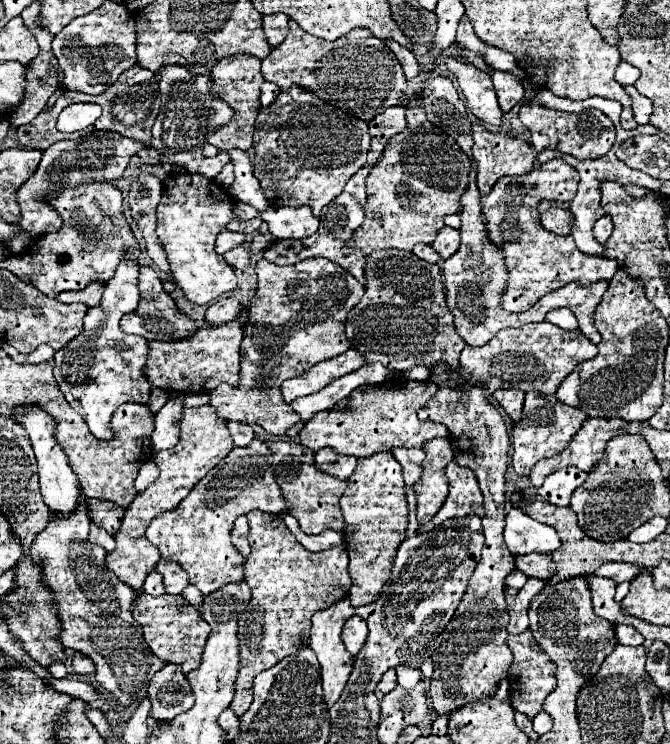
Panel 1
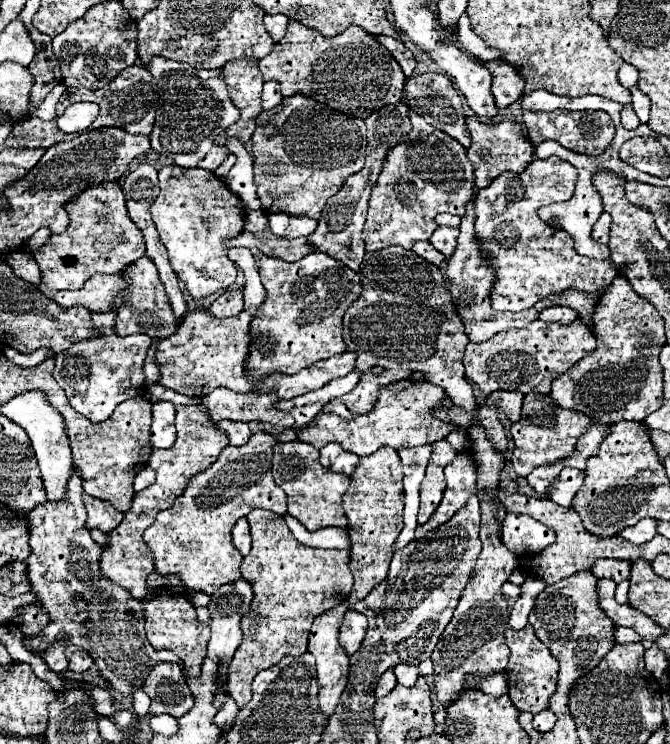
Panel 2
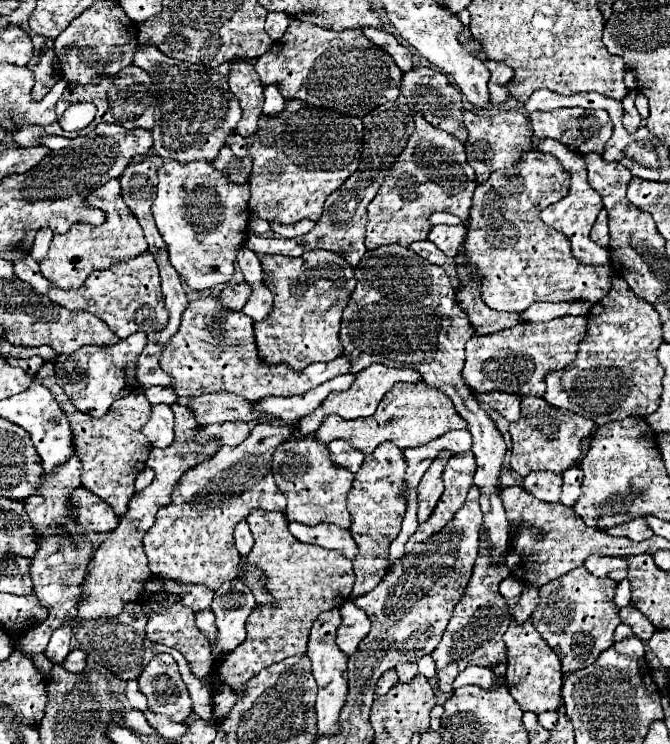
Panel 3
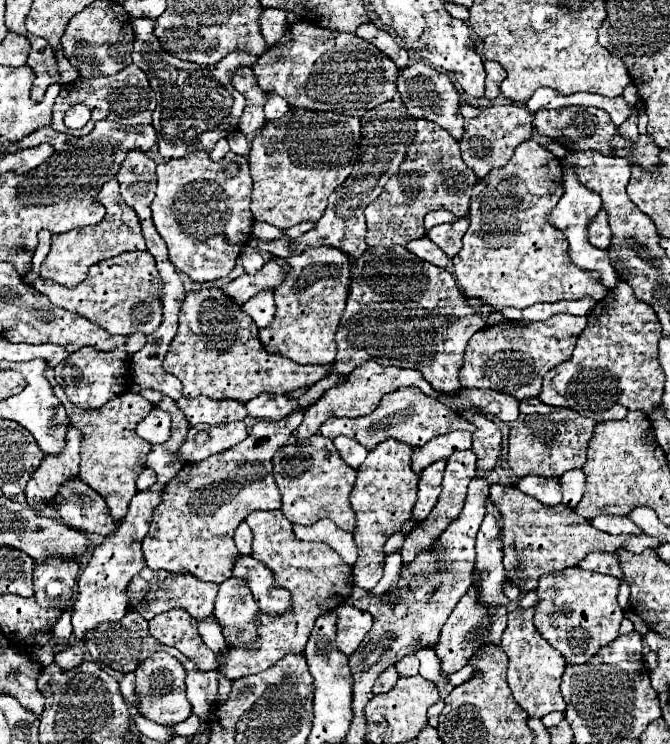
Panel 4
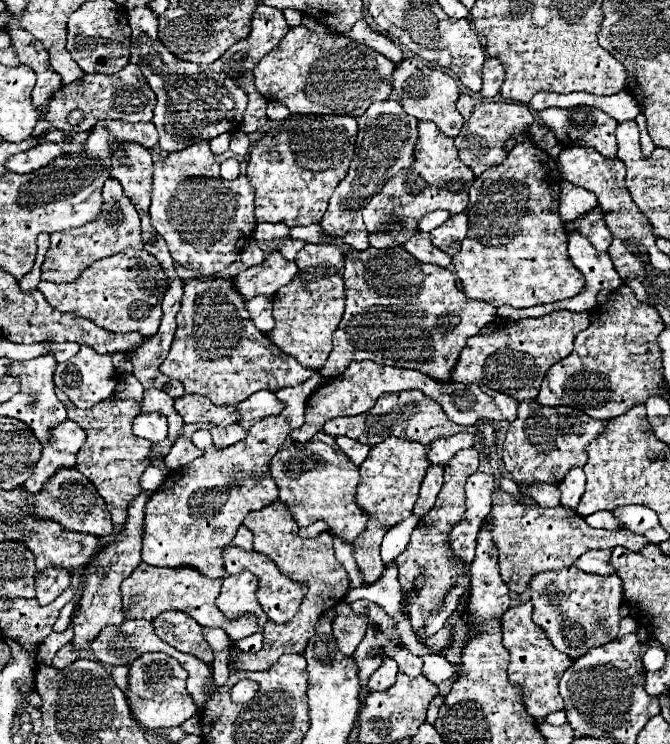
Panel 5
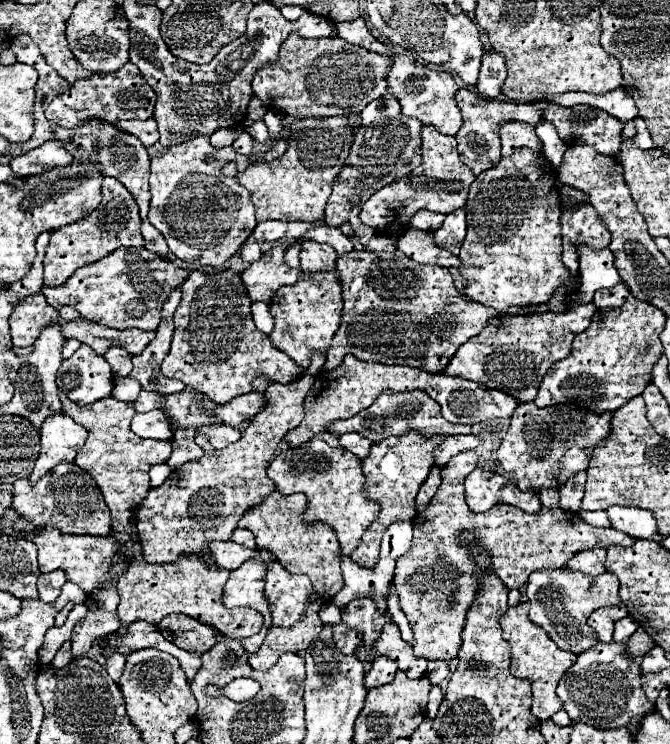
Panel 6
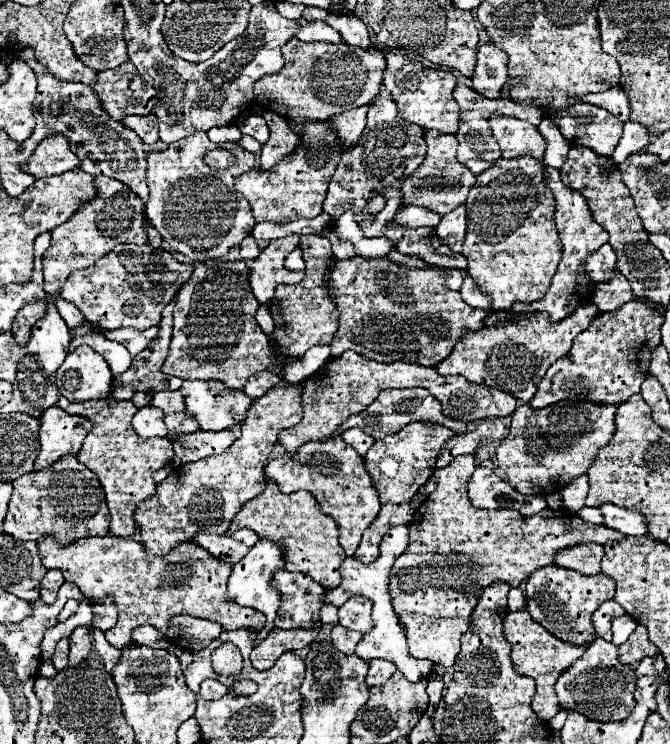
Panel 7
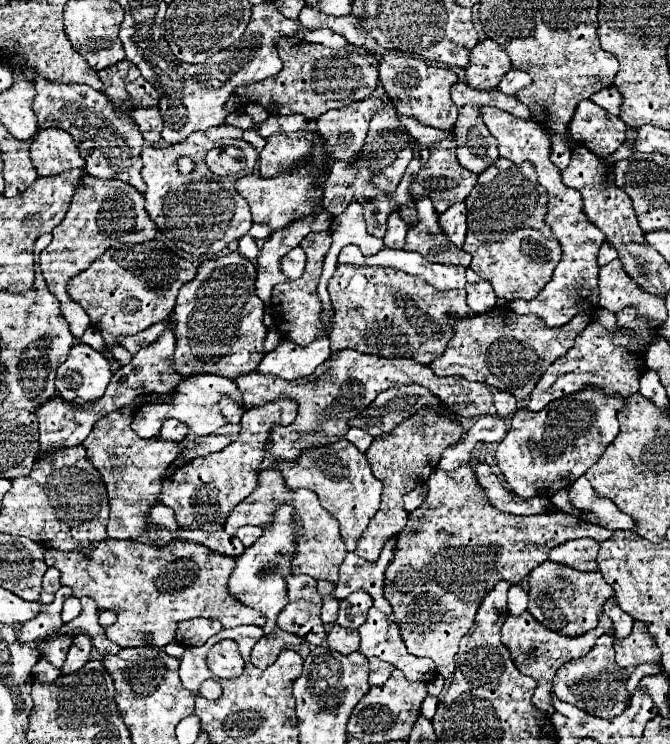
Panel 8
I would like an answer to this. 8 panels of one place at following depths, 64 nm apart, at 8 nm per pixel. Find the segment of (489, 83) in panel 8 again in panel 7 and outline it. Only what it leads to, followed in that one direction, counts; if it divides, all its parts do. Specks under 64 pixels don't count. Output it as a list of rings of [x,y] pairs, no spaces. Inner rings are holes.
[[[492,42],[480,44],[478,62],[472,76],[472,88],[486,98],[498,98],[502,86],[508,80],[506,62],[508,56],[504,56],[504,52],[496,48]]]

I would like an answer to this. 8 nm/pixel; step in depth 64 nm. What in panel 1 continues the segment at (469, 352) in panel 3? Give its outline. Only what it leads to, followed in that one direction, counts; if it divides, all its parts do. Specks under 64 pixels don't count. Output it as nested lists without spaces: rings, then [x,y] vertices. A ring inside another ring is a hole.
[[[540,322],[502,330],[488,344],[478,348],[466,346],[460,354],[460,366],[486,390],[490,390],[488,394],[498,388],[518,388],[524,392],[536,390],[540,394],[554,394],[560,382],[576,368],[576,364],[594,358],[596,352],[598,348],[590,344],[590,340],[578,330],[564,332],[550,322]]]

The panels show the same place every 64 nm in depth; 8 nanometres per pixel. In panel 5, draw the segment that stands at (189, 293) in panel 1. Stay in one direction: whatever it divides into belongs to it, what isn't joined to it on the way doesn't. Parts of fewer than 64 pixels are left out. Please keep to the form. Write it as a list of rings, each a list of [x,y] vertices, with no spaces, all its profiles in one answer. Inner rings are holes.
[[[198,142],[182,152],[172,152],[164,160],[154,164],[154,184],[150,204],[152,226],[166,240],[174,262],[194,270],[198,278],[216,278],[224,268],[236,262],[240,248],[244,248],[244,244],[250,240],[256,226],[252,204],[254,192],[252,184],[248,184],[246,180],[246,164],[240,164],[242,174],[236,180],[224,180],[220,178],[218,170],[226,158],[234,158],[234,154],[228,150],[220,156],[214,156],[206,142]]]

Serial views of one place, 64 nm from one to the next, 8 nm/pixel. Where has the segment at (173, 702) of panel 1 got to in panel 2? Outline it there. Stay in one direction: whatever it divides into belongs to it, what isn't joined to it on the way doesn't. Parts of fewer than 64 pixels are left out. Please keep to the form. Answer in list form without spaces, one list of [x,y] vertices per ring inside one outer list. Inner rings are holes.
[[[162,662],[152,668],[142,690],[152,698],[150,714],[170,714],[174,718],[184,716],[194,706],[194,696],[186,684],[180,664]]]

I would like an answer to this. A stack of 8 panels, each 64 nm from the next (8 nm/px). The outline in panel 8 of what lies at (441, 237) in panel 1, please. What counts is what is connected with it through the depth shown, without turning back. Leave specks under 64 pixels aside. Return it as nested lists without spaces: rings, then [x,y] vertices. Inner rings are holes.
[[[454,204],[450,206],[444,214],[438,216],[442,232],[448,236],[448,240],[456,246],[462,248],[464,238],[466,238],[466,204]]]

